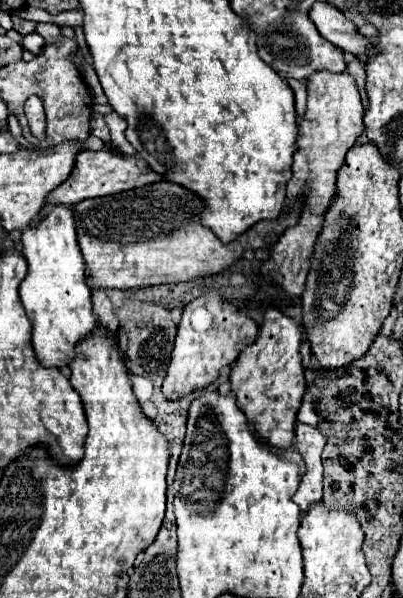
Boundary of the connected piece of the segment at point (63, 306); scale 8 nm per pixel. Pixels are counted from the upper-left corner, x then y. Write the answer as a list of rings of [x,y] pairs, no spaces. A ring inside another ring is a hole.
[[[55,205],[51,211],[21,231],[21,251],[29,263],[27,277],[19,285],[19,297],[33,323],[33,349],[45,367],[63,367],[73,359],[73,347],[95,325],[91,313],[91,289],[83,275],[83,255],[77,243],[75,211]]]

